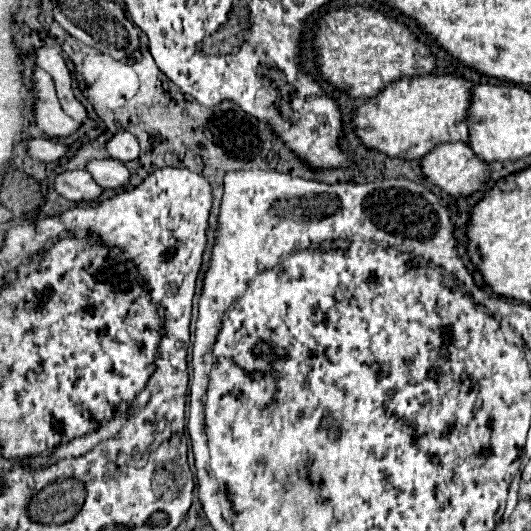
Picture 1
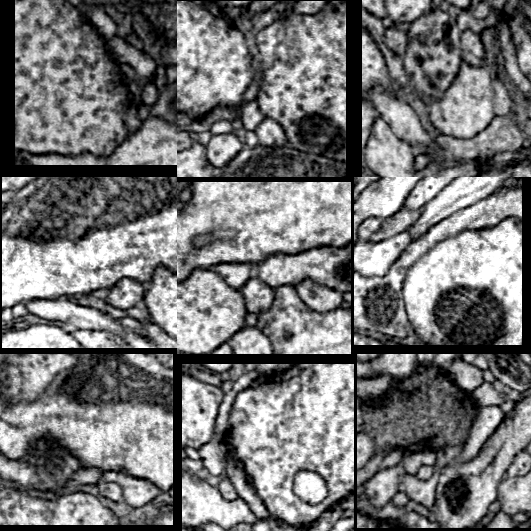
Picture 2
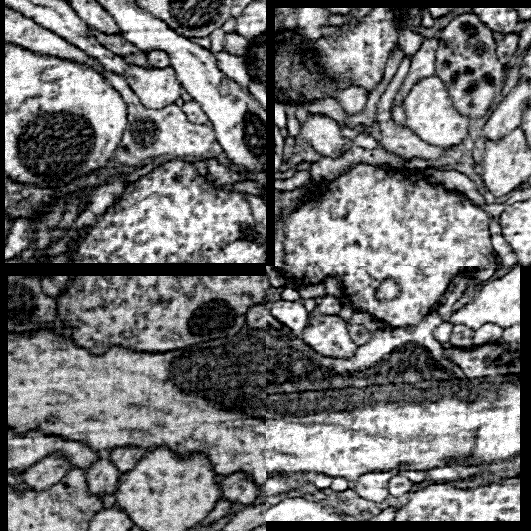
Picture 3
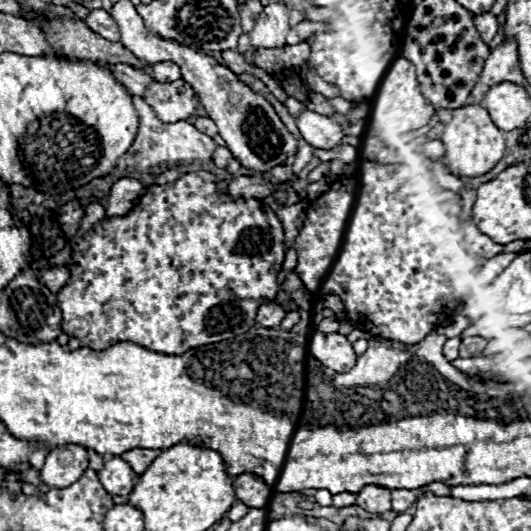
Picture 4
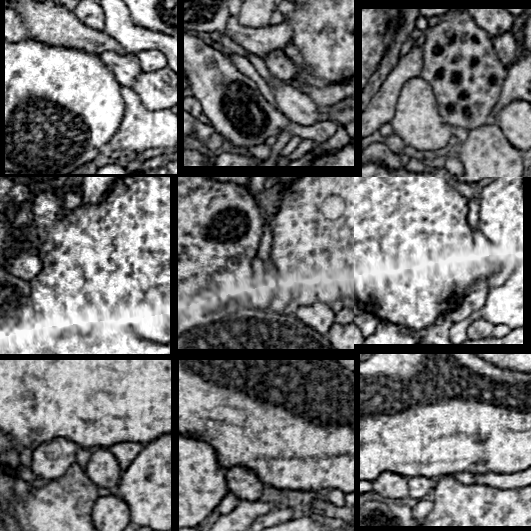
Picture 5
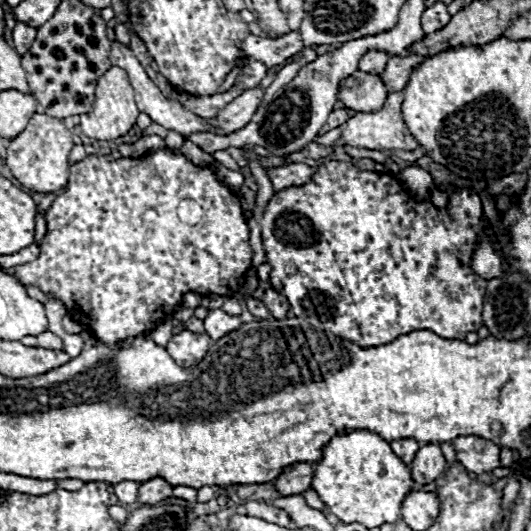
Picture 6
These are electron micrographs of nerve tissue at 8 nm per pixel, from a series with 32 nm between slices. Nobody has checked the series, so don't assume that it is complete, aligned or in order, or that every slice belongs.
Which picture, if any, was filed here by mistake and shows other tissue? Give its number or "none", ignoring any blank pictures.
1

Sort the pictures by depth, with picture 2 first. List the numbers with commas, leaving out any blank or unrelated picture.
2, 3, 4, 5, 6

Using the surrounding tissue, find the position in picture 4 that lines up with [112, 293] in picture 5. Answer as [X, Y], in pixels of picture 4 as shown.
[142, 301]

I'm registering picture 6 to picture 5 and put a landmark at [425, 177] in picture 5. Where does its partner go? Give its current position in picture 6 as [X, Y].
[88, 186]

